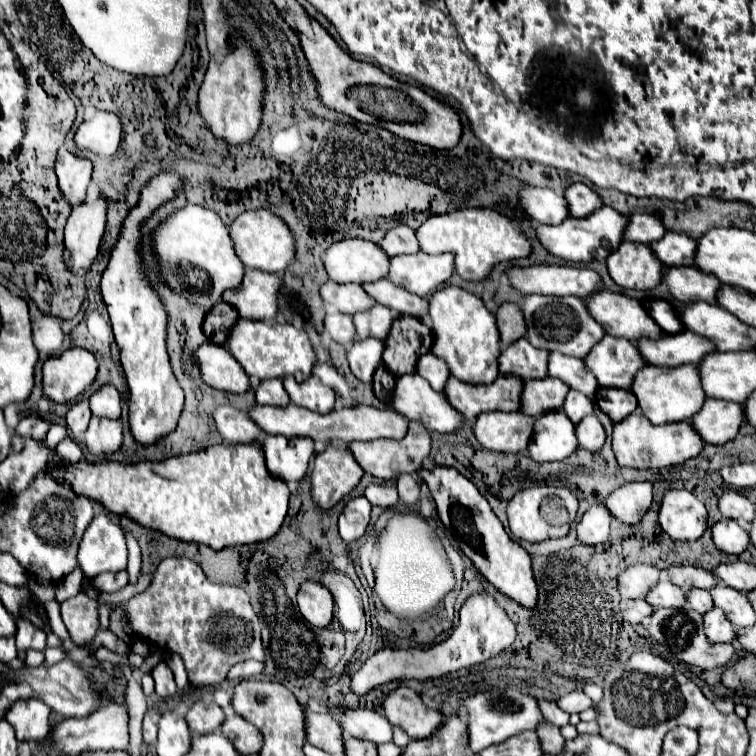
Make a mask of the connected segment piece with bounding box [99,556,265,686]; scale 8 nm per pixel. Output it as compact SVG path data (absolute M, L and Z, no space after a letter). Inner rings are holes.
M171 556L171 558L161 560L155 570L151 586L145 592L133 596L131 600L115 604L115 606L107 604L107 602L99 604L99 628L101 630L109 630L113 610L123 610L127 614L129 626L137 638L157 646L163 652L179 654L185 662L189 682L195 686L223 682L227 678L231 666L237 662L245 662L251 658L261 660L261 662L265 660L265 650L261 644L261 622L249 602L247 592L237 586L209 582L209 578L203 574L201 566L185 556Z

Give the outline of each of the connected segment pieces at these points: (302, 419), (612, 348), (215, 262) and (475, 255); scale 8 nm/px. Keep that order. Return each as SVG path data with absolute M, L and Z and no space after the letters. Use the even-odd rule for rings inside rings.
M257 404L249 412L249 416L253 416L255 424L259 424L265 434L281 434L287 438L307 436L319 444L327 444L331 440L353 442L353 440L375 440L375 438L399 438L403 436L403 432L407 432L407 424L409 424L409 420L399 412L391 408L373 408L373 406L341 408L329 414L319 414L319 412L307 412L307 408L299 408L295 404L289 404L287 408L263 408Z
M603 336L599 344L585 358L591 372L603 388L631 388L635 374L649 362L629 340L615 340L613 336Z
M185 206L157 228L155 254L163 272L163 278L173 292L185 294L191 302L211 310L225 290L237 288L243 282L245 264L235 252L229 228L223 224L217 212L203 206ZM157 250L165 250L159 254Z
M463 208L447 214L431 216L421 228L417 228L421 250L427 254L455 254L455 272L465 280L487 280L493 268L501 262L529 258L533 246L527 234L515 228L513 220L497 208Z

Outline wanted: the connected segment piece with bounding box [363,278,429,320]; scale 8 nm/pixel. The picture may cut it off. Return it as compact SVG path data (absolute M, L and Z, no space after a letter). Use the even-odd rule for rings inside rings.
M387 278L377 280L373 284L363 284L363 288L369 296L375 298L375 302L389 306L399 316L415 316L419 320L425 320L429 314L429 300L427 298L415 296L415 294L399 288L397 284L393 284Z

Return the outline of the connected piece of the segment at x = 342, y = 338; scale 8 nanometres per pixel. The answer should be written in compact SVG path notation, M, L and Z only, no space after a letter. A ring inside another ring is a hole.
M331 312L331 314L325 316L325 328L329 328L329 334L333 336L333 340L339 342L341 346L345 346L347 350L357 340L353 316L347 316L347 314L341 314L341 312Z

